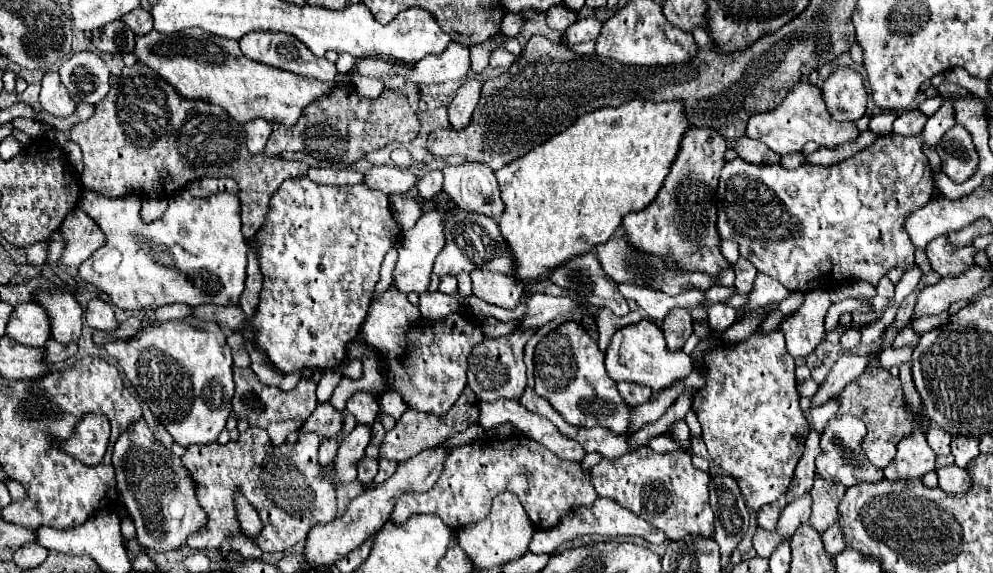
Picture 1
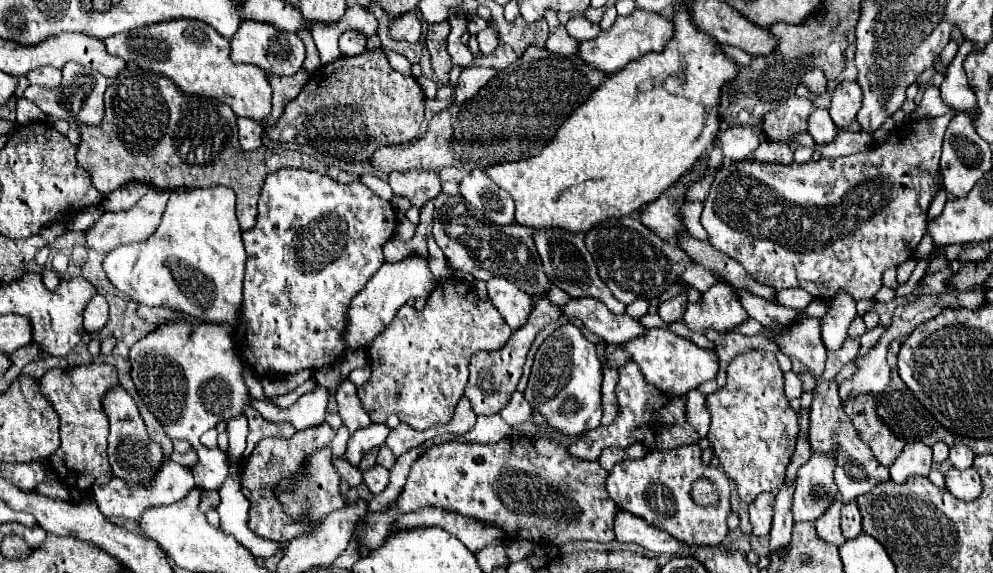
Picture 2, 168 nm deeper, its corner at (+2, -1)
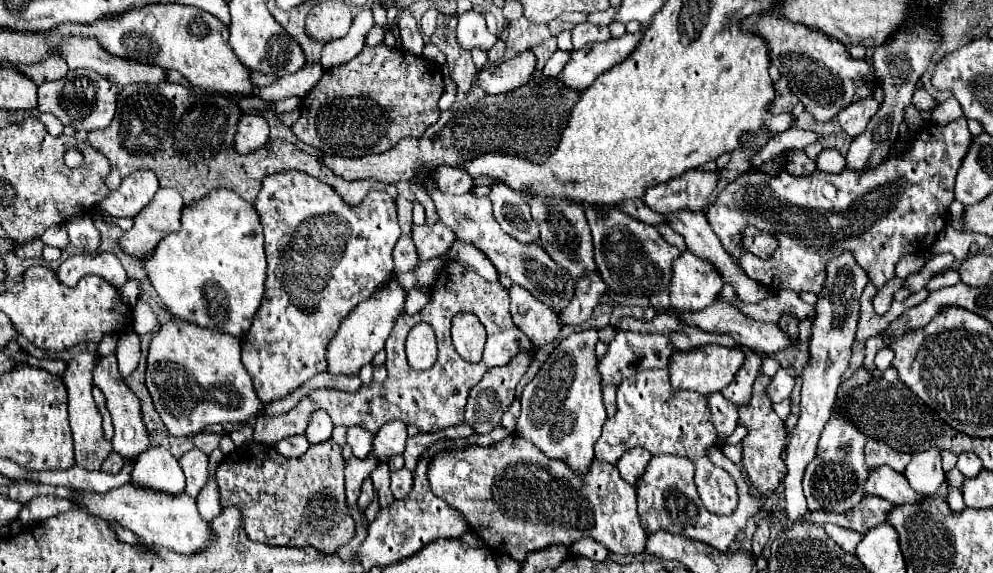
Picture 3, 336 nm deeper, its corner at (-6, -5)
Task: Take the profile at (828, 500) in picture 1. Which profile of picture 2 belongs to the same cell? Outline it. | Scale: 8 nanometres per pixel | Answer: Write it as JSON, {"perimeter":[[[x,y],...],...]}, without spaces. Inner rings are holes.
{"perimeter":[[[836,499],[826,509],[826,513],[816,519],[816,531],[818,531],[820,539],[824,539],[828,543],[834,543],[838,547],[846,541],[844,535],[842,535],[842,531],[840,531],[840,507],[842,507],[842,501]]]}

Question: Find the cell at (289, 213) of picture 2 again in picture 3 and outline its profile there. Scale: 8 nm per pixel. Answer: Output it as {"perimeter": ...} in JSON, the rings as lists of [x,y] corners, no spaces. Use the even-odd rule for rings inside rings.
{"perimeter":[[[296,169],[264,177],[256,211],[264,227],[268,271],[260,309],[242,339],[242,363],[252,377],[258,397],[270,403],[288,395],[310,377],[328,371],[328,343],[336,335],[342,319],[392,277],[392,249],[400,237],[400,227],[394,199],[388,193],[370,191],[360,205],[350,207],[332,187]]]}

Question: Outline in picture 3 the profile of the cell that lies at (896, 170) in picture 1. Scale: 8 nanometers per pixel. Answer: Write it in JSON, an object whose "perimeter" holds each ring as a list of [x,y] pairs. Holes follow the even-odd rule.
{"perimeter":[[[960,117],[944,127],[928,125],[928,129],[922,129],[918,137],[910,141],[908,149],[898,155],[898,159],[888,157],[886,163],[880,163],[878,167],[858,171],[844,169],[836,175],[816,169],[806,177],[796,177],[788,171],[780,171],[776,175],[764,171],[744,171],[720,191],[706,217],[728,255],[744,269],[748,277],[764,283],[768,289],[792,289],[796,293],[810,291],[820,295],[826,281],[828,261],[844,251],[850,251],[856,263],[868,273],[870,283],[876,287],[876,291],[880,291],[894,277],[898,259],[912,253],[926,253],[934,243],[934,235],[938,237],[938,233],[944,229],[946,211],[954,199],[954,177],[962,157],[968,151],[968,139],[972,139],[972,133],[968,131],[966,119]],[[746,227],[770,231],[776,237],[778,247],[768,259],[760,259],[744,249],[742,229]]]}

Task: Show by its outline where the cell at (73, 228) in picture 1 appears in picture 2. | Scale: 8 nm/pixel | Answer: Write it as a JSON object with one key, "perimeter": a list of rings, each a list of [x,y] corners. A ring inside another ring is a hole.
{"perimeter":[[[150,187],[148,193],[132,209],[120,211],[120,213],[104,213],[102,219],[92,229],[86,231],[88,247],[92,247],[96,251],[112,251],[114,247],[124,245],[124,243],[146,241],[158,229],[166,203],[168,203],[168,191],[156,191],[154,187]]]}

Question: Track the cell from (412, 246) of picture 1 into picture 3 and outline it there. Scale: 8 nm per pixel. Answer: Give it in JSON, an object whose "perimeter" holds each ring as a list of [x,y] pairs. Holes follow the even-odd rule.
{"perimeter":[[[390,279],[374,291],[370,299],[356,305],[348,317],[342,321],[336,337],[328,345],[328,373],[332,375],[356,375],[372,357],[384,349],[384,343],[400,315],[404,315],[406,289],[400,287],[396,279]]]}

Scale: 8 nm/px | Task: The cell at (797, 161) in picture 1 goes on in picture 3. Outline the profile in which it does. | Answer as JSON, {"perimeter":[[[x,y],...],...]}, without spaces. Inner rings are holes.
{"perimeter":[[[824,149],[818,159],[816,159],[816,165],[820,171],[826,171],[826,173],[840,173],[844,171],[846,167],[846,157],[836,151],[836,149]]]}

